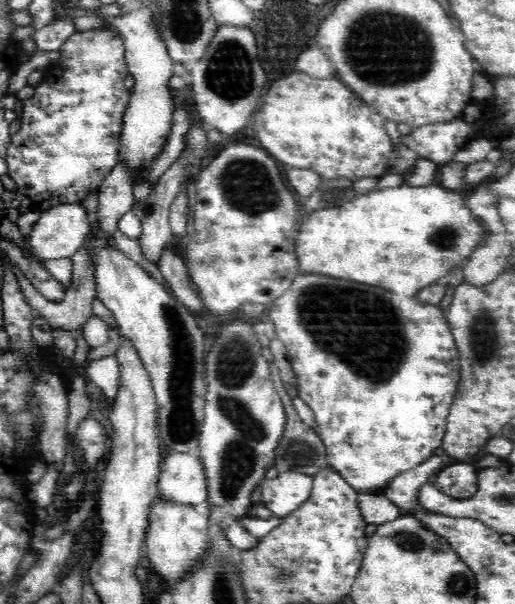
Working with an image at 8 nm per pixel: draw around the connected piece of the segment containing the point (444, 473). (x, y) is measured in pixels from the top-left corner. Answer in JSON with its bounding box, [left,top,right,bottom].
[435,463,477,498]

